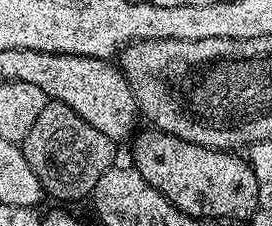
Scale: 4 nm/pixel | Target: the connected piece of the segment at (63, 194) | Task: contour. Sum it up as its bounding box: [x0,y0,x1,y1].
[20,102,115,202]

